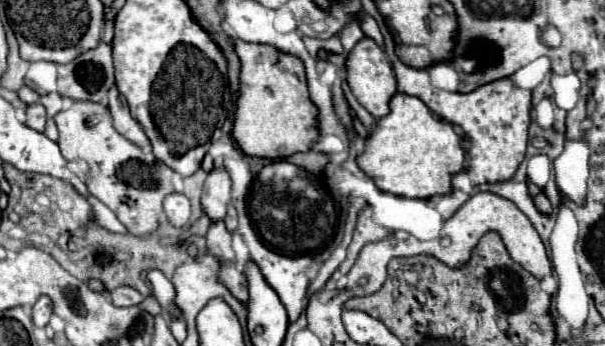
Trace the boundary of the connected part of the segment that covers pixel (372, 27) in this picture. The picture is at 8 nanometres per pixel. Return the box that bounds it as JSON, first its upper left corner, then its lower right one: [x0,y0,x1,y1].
[361,18,385,48]

